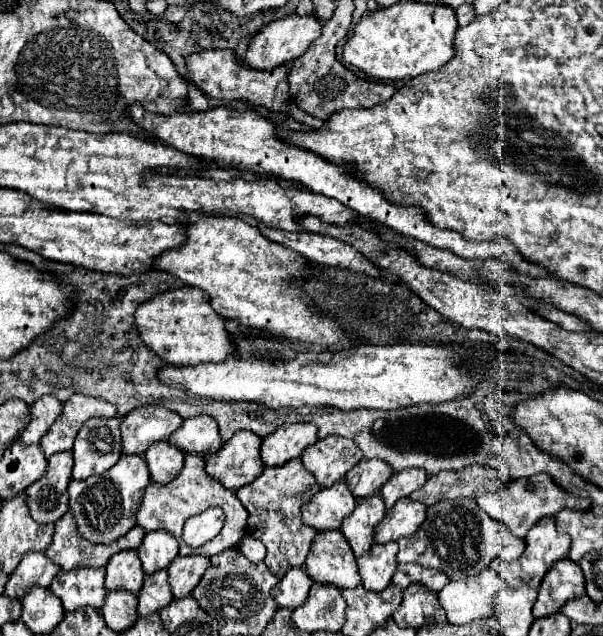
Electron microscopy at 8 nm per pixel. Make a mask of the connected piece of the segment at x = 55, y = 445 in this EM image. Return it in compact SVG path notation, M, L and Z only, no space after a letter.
M73 395L65 407L61 417L51 425L51 429L41 439L41 447L45 451L45 457L51 457L57 451L69 451L73 447L73 441L81 429L81 425L91 417L115 417L117 409L97 397L89 395Z

